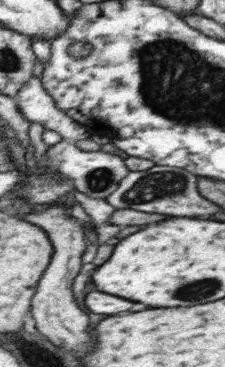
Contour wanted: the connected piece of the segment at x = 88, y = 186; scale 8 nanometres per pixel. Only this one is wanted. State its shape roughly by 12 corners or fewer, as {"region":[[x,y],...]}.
{"region":[[62,140],[47,158],[76,190],[106,199],[130,172],[120,156]]}

